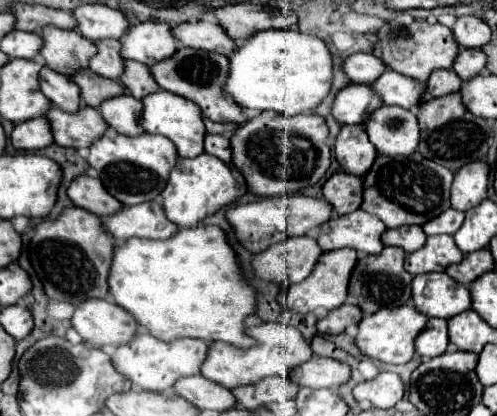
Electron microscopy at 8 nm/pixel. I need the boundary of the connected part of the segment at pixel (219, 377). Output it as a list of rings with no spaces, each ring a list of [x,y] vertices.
[[[263,322],[259,326],[247,328],[245,334],[249,338],[253,338],[257,344],[243,350],[243,348],[235,348],[235,346],[223,344],[223,342],[211,342],[209,350],[207,350],[205,364],[201,366],[201,374],[225,388],[237,388],[237,386],[253,384],[265,376],[275,376],[279,372],[289,374],[295,366],[309,360],[313,354],[309,344],[303,340],[301,332],[293,326],[287,326],[287,324]]]

